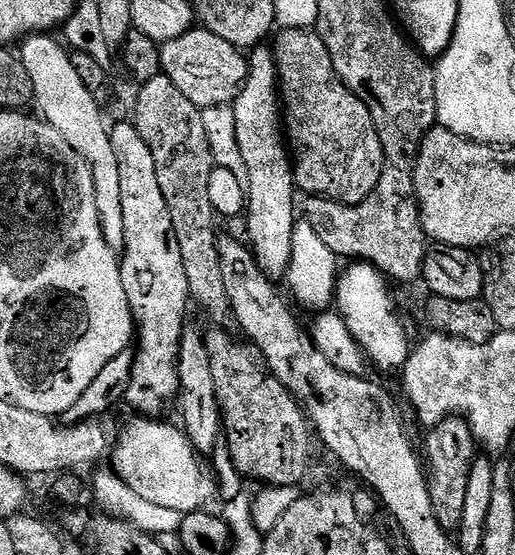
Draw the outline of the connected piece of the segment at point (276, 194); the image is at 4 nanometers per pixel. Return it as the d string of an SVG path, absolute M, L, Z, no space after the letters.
M259 45L249 52L248 62L250 72L246 74L246 84L232 104L236 117L236 139L247 165L245 192L248 202L244 220L246 219L246 227L250 230L249 242L260 269L265 275L282 277L289 269L296 224L294 164L284 134L284 111L280 106L278 66L274 64L274 52L269 46Z

